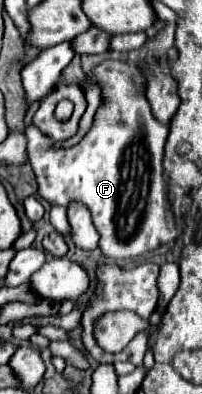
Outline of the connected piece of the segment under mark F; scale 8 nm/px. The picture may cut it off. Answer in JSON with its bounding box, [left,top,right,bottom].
[26,61,180,259]

